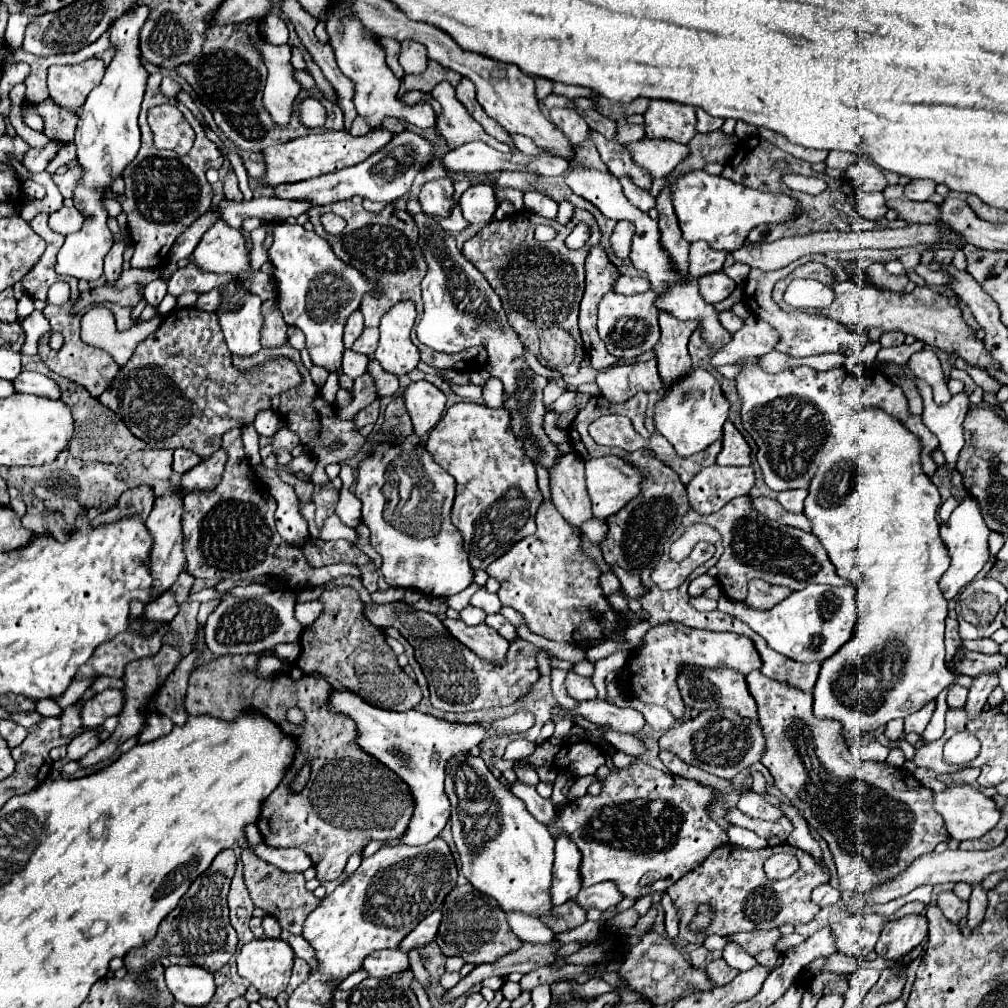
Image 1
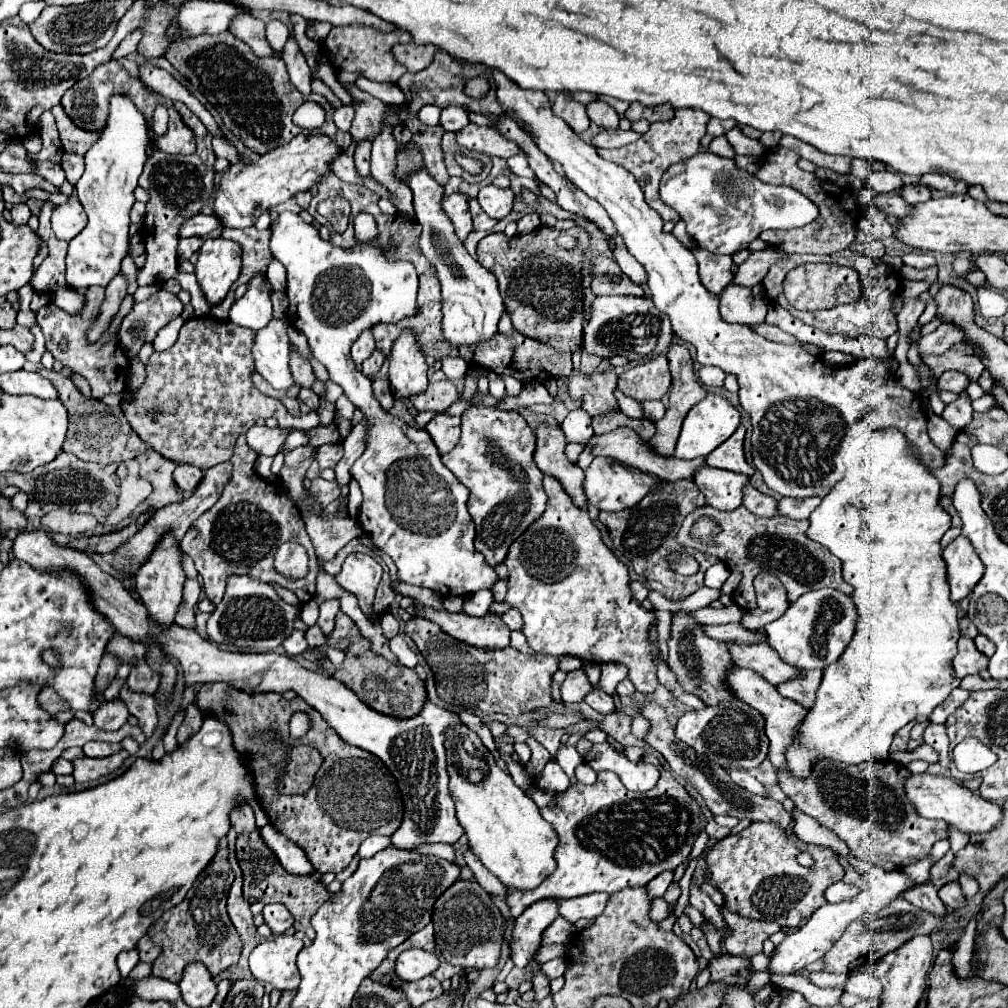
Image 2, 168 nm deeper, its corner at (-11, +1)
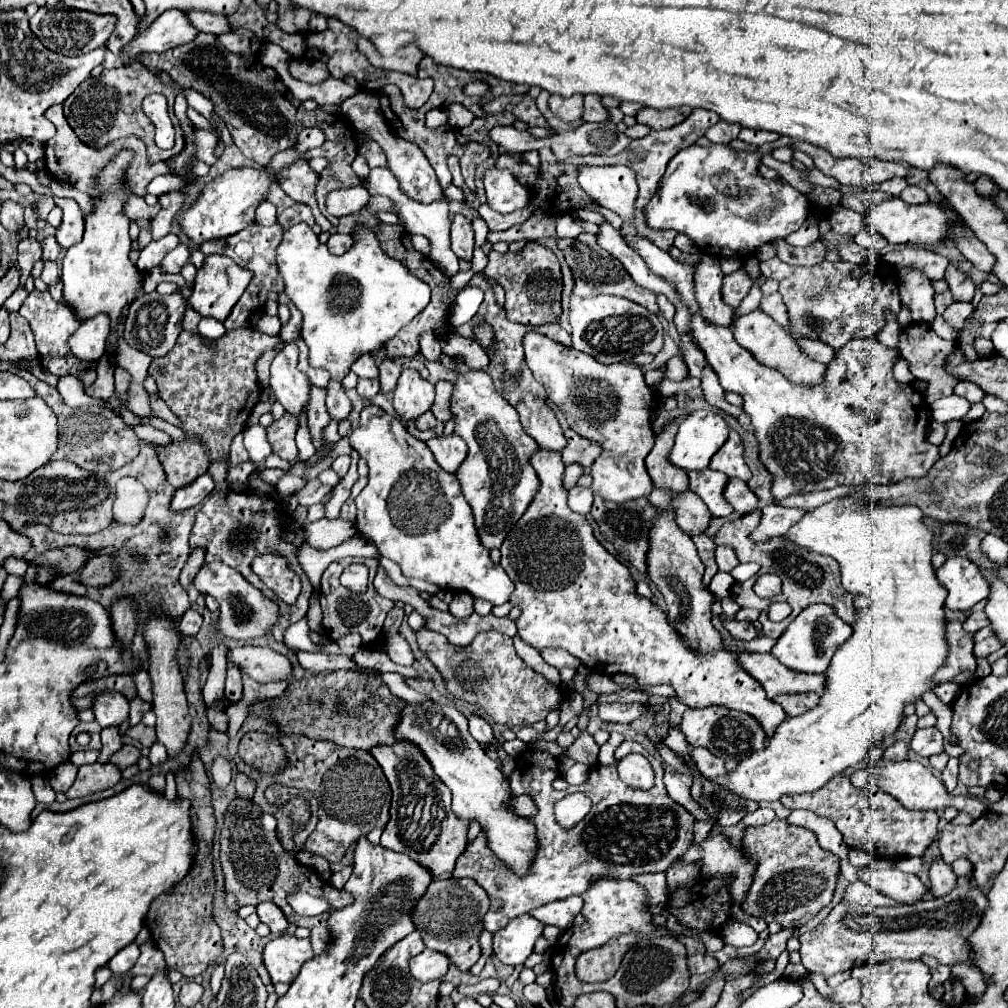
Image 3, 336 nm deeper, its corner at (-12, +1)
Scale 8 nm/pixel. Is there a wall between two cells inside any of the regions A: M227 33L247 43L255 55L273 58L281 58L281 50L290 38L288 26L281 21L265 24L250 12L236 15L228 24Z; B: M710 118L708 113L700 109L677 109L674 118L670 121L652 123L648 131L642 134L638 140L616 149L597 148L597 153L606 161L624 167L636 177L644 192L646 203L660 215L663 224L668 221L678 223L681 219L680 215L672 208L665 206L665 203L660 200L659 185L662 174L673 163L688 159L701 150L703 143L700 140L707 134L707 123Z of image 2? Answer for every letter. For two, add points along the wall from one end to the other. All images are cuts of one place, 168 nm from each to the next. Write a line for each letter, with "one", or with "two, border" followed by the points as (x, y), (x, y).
A: two, border (265, 24), (265, 40), (274, 50), (280, 52)
B: one

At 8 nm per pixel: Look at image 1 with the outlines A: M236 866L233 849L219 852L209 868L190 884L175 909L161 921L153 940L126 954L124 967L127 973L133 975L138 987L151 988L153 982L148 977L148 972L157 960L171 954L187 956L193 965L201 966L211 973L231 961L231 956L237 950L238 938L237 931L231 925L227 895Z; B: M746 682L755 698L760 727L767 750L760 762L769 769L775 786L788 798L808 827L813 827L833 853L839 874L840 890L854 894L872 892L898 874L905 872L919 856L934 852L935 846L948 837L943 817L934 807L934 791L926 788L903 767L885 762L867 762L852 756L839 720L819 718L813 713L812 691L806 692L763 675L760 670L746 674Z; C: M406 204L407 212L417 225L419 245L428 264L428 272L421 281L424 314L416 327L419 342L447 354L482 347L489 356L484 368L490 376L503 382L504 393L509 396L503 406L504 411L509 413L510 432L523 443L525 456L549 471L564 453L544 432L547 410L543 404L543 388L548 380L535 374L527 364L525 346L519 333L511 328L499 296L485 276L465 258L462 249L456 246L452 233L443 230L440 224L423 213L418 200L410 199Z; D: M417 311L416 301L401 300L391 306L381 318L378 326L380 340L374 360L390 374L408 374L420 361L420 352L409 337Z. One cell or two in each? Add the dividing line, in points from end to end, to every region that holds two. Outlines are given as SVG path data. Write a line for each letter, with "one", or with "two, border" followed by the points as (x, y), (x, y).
A: one
B: one
C: one
D: one

